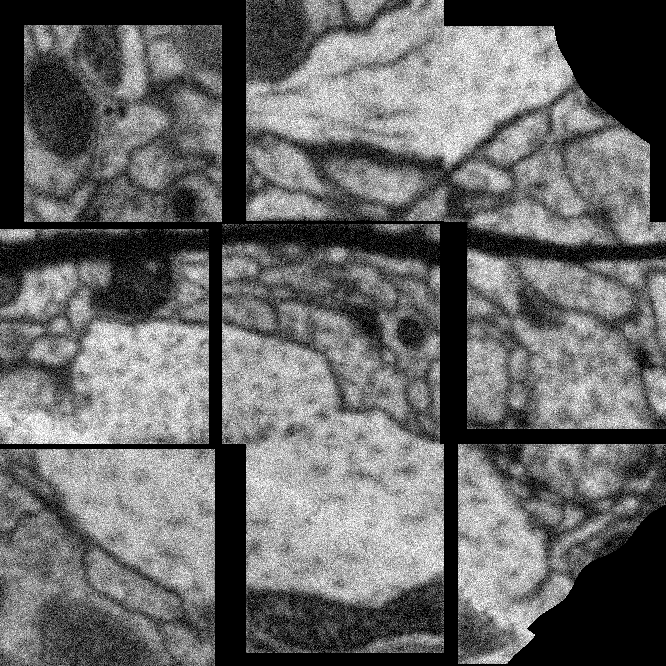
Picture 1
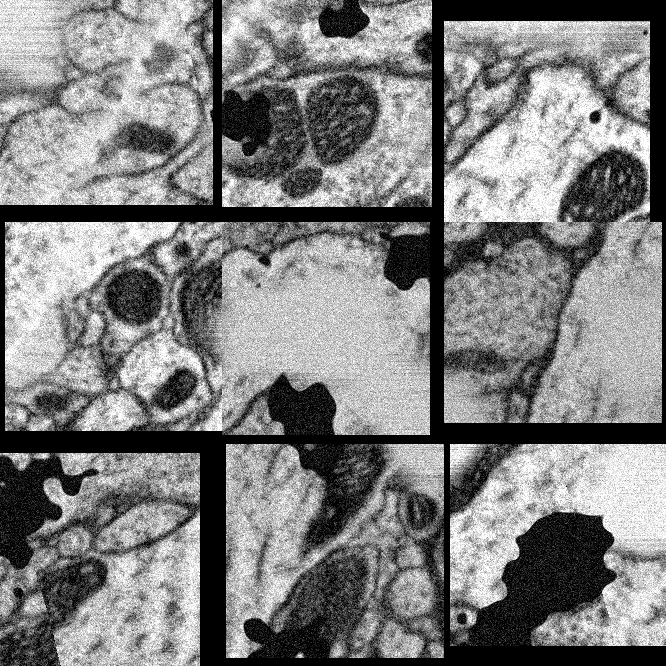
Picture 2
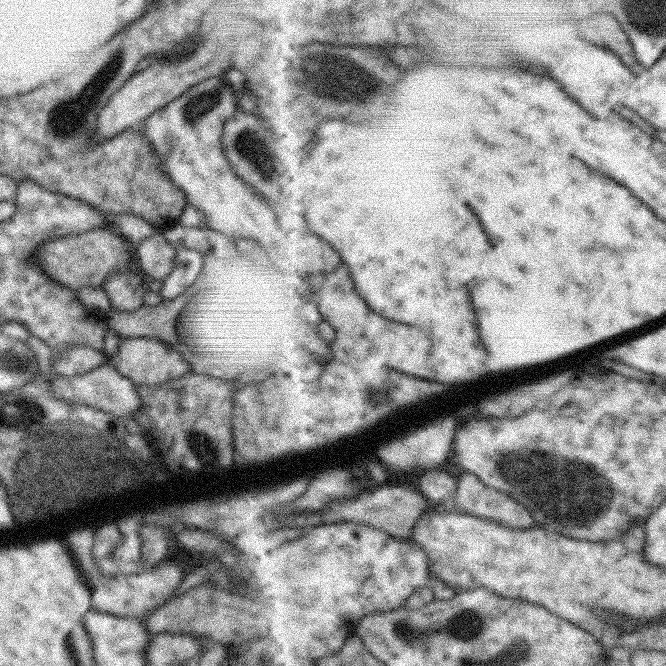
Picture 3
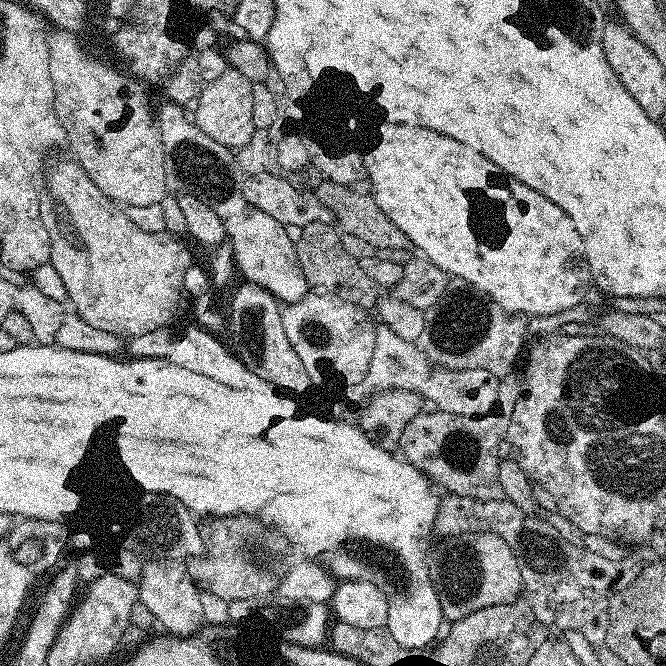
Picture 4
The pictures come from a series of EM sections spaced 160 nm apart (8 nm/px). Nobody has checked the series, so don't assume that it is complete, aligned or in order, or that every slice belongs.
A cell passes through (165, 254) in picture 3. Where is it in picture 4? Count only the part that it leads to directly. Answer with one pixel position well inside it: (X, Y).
(458, 453)

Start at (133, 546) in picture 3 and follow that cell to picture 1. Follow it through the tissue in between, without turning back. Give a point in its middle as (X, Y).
(364, 0)

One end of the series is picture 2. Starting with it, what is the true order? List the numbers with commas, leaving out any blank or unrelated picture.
2, 4, 1, 3

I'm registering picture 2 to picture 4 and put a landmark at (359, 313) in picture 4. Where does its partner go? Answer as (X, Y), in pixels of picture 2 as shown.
(141, 359)

